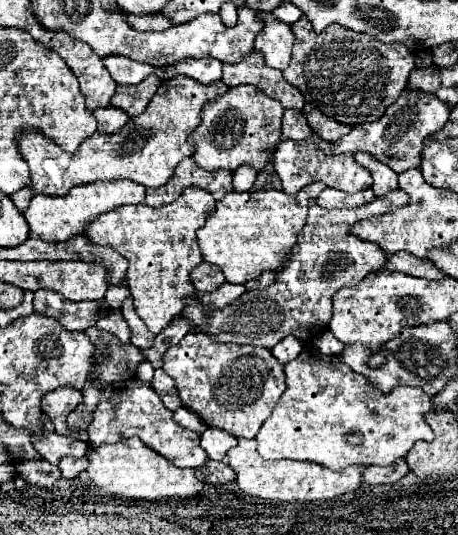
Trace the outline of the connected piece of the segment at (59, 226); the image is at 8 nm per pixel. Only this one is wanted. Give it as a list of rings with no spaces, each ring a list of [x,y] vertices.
[[[114,180],[114,182],[92,182],[92,184],[82,184],[74,186],[70,194],[64,196],[46,196],[46,194],[34,194],[30,208],[24,212],[30,232],[40,236],[46,242],[58,242],[72,238],[80,234],[90,218],[96,214],[114,210],[124,204],[142,204],[144,202],[146,188],[138,186],[136,182],[130,180]]]

